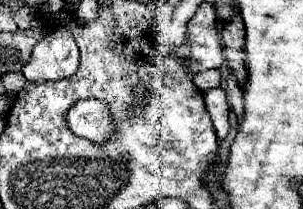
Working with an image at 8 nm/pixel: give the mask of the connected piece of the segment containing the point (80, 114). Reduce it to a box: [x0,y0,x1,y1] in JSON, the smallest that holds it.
[68,101,116,145]

